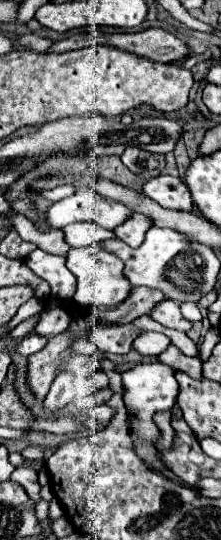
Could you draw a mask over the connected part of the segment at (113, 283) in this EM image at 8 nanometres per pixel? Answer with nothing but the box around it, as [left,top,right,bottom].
[67,243,131,315]

